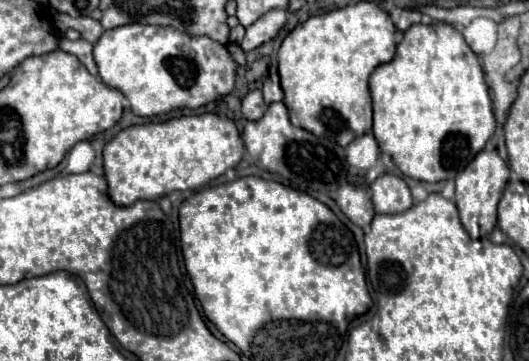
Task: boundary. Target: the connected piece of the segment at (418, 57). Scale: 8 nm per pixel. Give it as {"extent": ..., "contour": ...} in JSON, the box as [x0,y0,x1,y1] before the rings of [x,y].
{"extent":[370,22,496,182],"contour":[[[434,22],[434,24],[428,24],[428,26],[424,26],[424,24],[410,26],[404,32],[404,40],[398,44],[394,60],[390,60],[386,64],[380,64],[372,72],[372,76],[370,76],[370,92],[372,92],[372,106],[374,106],[374,136],[378,140],[380,150],[384,154],[392,156],[394,164],[400,168],[400,172],[404,176],[410,176],[410,178],[416,178],[416,180],[422,180],[422,182],[440,182],[440,180],[452,180],[452,178],[456,178],[456,174],[460,170],[464,170],[464,166],[468,162],[472,162],[472,158],[484,148],[484,144],[488,142],[488,138],[494,134],[494,128],[496,128],[494,114],[492,114],[492,100],[490,100],[490,94],[488,94],[486,78],[484,78],[484,72],[480,68],[478,56],[470,50],[470,46],[466,44],[464,36],[456,28],[452,28],[450,24],[446,24],[446,22]]]}

